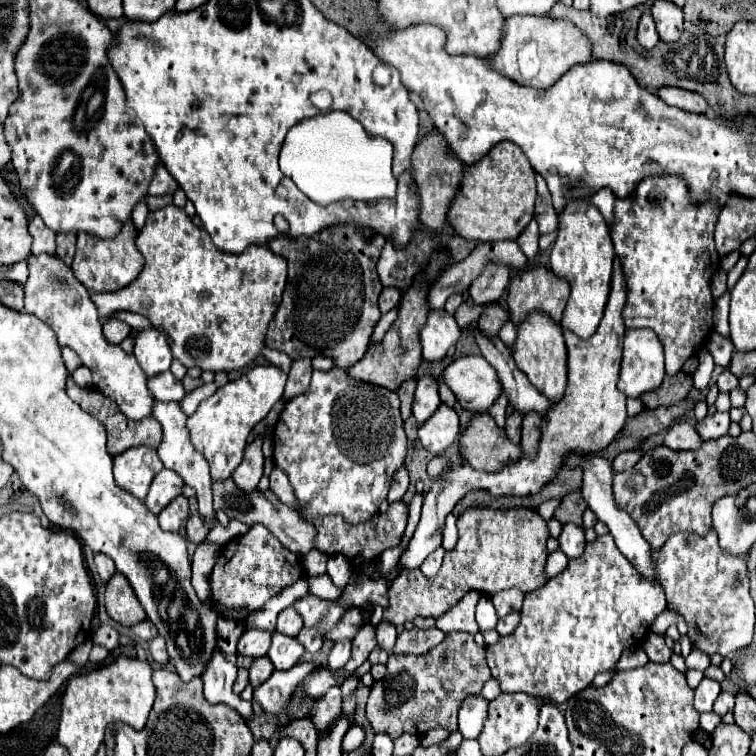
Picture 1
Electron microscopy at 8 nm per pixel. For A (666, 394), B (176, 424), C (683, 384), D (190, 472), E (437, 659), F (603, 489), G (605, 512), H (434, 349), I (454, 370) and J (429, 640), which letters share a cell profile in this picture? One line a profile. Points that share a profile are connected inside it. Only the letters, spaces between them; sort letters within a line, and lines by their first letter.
A C
B D
E
F G
H
I
J

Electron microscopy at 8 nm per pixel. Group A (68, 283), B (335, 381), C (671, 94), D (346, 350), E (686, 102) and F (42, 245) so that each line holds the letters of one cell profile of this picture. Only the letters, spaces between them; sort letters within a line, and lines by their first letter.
A
B
C E
D
F

